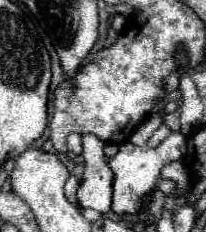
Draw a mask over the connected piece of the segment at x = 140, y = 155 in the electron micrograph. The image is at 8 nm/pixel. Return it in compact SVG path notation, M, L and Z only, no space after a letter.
M172 132L156 148L140 148L140 146L134 146L132 142L124 142L120 146L118 154L108 160L108 166L110 166L112 174L114 174L112 176L112 210L116 214L138 210L142 194L148 194L156 186L162 168L166 164L170 164L170 162L182 160L184 154L186 154L186 138L180 132Z

